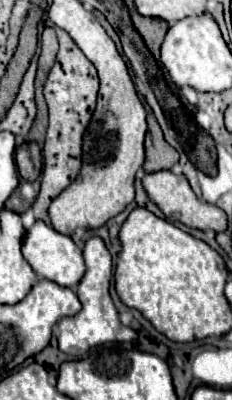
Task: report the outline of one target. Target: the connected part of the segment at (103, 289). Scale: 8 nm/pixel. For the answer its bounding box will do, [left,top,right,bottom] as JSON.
[58,238,138,356]

